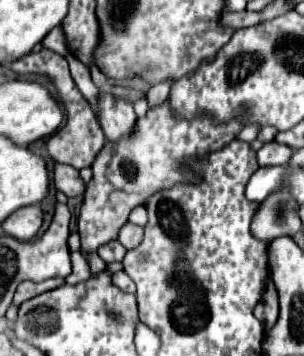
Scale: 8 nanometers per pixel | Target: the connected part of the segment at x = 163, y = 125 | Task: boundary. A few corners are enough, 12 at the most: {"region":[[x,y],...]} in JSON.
{"region":[[164,103],[92,165],[78,217],[82,251],[116,239],[128,213],[180,165],[242,125],[174,121]]}

